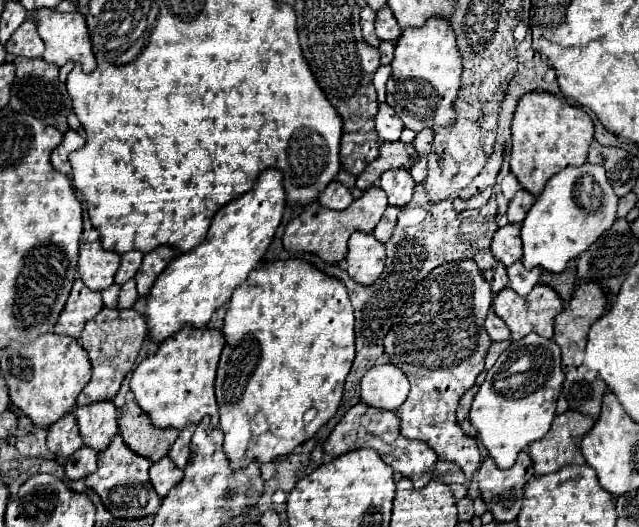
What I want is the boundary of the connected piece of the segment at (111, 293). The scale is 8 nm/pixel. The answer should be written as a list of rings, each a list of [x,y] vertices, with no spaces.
[[[111,284],[109,288],[101,290],[103,304],[105,304],[107,308],[113,308],[113,306],[117,306],[117,294],[119,294],[119,286],[117,286],[117,284]]]

